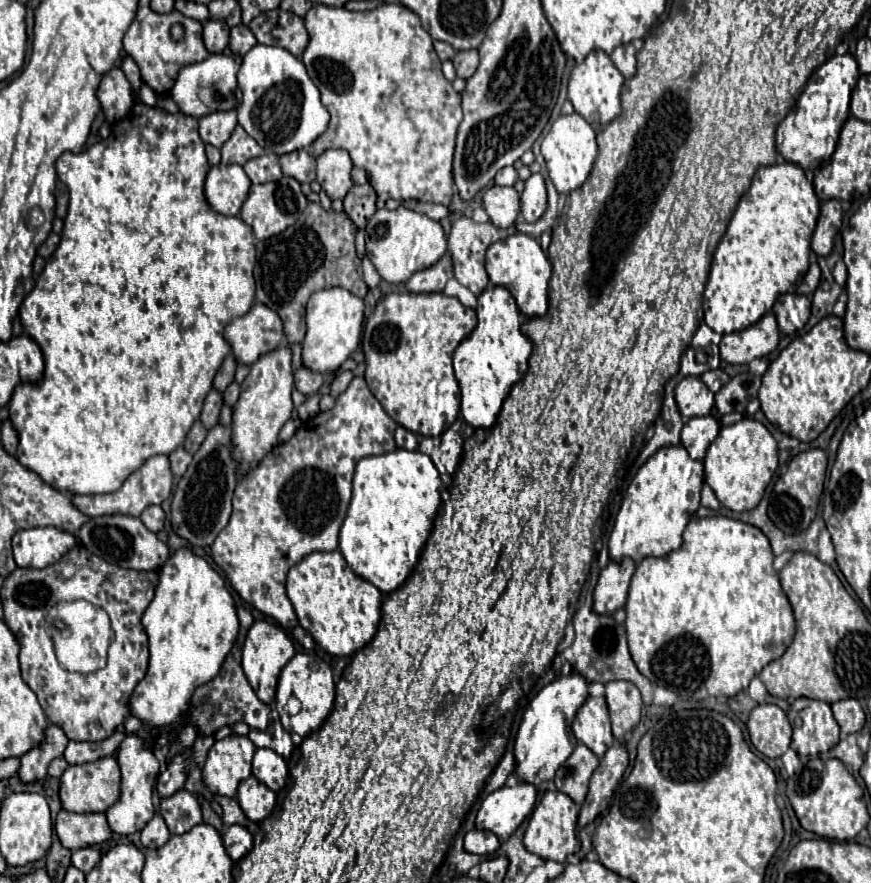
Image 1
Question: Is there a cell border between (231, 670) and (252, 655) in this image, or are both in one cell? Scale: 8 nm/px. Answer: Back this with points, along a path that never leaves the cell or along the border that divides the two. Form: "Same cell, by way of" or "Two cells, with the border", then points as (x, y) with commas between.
Two cells, with the border (256, 618), (254, 624), (249, 628), (245, 643), (243, 644), (242, 667), (251, 688), (259, 697), (259, 700), (262, 700), (265, 704), (273, 705)

